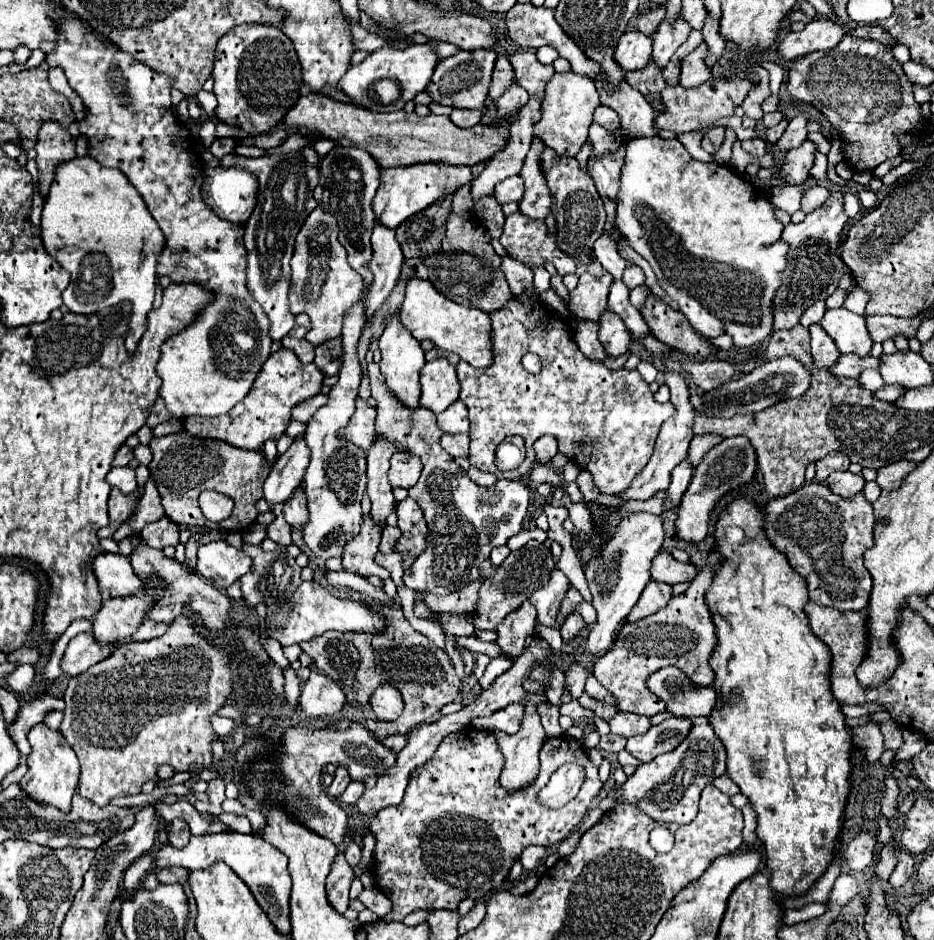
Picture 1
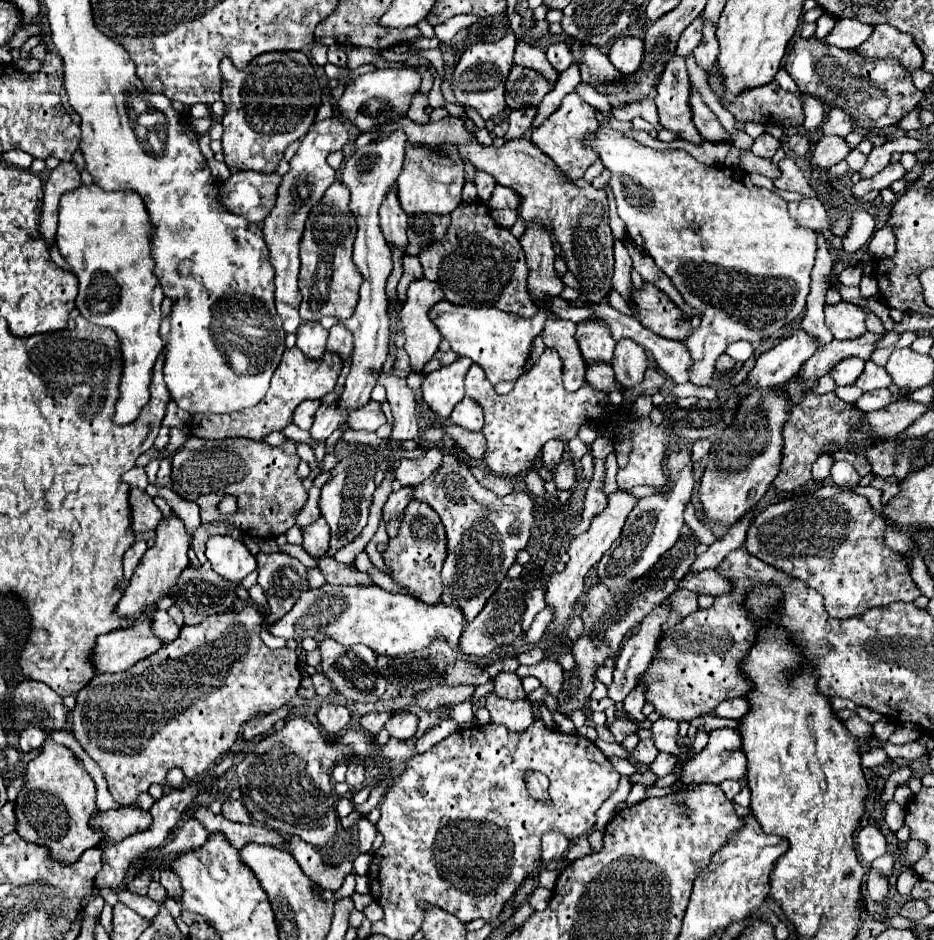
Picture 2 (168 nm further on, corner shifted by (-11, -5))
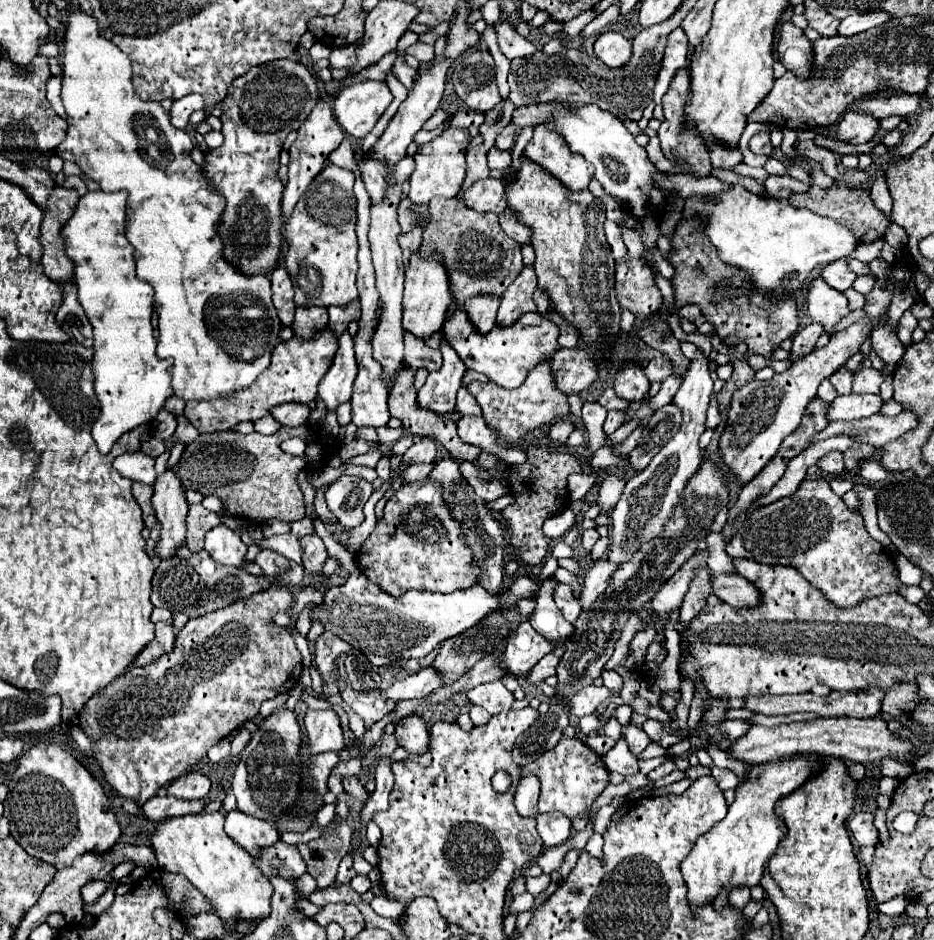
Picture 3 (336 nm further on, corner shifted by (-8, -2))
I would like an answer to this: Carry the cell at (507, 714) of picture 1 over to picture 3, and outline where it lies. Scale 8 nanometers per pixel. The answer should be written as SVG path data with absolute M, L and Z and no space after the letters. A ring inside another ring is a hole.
M501 681L479 685L479 687L471 689L471 691L467 691L465 695L473 705L481 705L483 709L487 709L489 715L509 711L511 705L515 703L513 693Z

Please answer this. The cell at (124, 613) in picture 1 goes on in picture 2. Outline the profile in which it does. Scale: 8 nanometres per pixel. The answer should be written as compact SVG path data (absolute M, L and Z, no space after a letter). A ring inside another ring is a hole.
M174 512L170 518L162 518L156 528L156 544L150 550L146 550L140 564L136 566L136 570L130 578L130 584L118 602L116 614L138 618L140 614L144 614L144 610L152 608L152 604L156 604L160 598L164 598L168 588L172 588L172 584L180 576L180 572L190 564L190 560L188 560L190 544L192 544L192 536L188 534L184 522Z

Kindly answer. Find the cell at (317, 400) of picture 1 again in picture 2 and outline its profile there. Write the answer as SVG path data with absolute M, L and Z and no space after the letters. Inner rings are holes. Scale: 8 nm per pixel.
M306 400L304 404L298 404L298 408L292 416L292 422L302 430L310 430L310 426L314 422L314 414L318 408L320 408L318 400Z

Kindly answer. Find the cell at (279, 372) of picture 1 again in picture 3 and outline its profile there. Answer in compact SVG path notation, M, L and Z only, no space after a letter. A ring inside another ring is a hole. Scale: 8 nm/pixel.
M325 329L317 337L305 341L299 337L293 337L285 343L279 343L271 355L271 365L257 381L243 391L235 391L227 399L217 401L189 401L185 407L185 417L191 421L191 425L199 433L215 433L215 431L229 431L241 421L257 421L275 405L281 405L283 401L295 401L305 399L305 403L313 401L317 397L317 385L329 371L329 365L333 363L337 351L337 337Z

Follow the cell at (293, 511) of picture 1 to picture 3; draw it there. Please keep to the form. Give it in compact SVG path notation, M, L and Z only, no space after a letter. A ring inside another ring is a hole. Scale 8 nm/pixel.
M305 535L301 537L301 547L303 547L303 567L305 571L317 573L323 569L325 559L327 559L327 549L321 541L319 535Z

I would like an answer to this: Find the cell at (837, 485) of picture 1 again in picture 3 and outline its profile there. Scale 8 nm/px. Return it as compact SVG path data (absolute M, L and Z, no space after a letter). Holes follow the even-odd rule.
M829 453L829 455L825 455L817 465L827 475L841 475L845 471L845 463L843 463L843 455L841 453Z

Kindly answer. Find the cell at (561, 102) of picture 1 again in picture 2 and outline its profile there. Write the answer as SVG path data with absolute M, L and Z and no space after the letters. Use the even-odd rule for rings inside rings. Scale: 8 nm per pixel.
M570 92L564 96L560 108L540 128L532 132L530 142L536 144L546 156L550 156L570 180L578 180L584 176L588 166L596 162L596 152L592 152L590 148L584 148L582 144L584 136L588 136L588 132L596 132L596 128L598 128L596 108L586 104L576 92Z

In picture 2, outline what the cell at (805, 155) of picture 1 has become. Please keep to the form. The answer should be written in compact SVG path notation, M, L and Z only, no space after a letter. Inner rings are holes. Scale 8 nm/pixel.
M822 136L812 150L812 160L818 168L832 168L842 162L850 150L850 144L842 136Z

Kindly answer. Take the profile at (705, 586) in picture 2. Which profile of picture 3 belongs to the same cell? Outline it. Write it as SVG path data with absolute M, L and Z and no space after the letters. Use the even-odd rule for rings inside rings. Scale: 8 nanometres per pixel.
M717 573L711 577L713 593L733 607L755 607L761 603L759 589L737 573Z

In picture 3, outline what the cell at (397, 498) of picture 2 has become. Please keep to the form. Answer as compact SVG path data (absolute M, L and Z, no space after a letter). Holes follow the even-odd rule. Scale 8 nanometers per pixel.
M429 463L429 465L411 465L411 467L407 467L405 471L401 471L401 481L403 483L413 483L413 481L423 481L425 477L429 477L429 473L431 473L431 469L433 469L433 463Z

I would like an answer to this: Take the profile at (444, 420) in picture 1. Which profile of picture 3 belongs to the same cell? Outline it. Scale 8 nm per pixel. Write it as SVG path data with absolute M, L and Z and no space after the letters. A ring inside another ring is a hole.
M461 387L457 393L457 405L455 405L457 417L475 417L481 415L481 407L477 405L475 397L469 393L467 387Z

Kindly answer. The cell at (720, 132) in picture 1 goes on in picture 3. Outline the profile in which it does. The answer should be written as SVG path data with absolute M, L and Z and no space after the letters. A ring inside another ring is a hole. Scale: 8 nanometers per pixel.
M769 175L765 179L765 189L769 193L769 197L775 197L775 199L787 199L791 195L791 191L805 191L807 185L785 175L785 177L779 177L779 175Z

